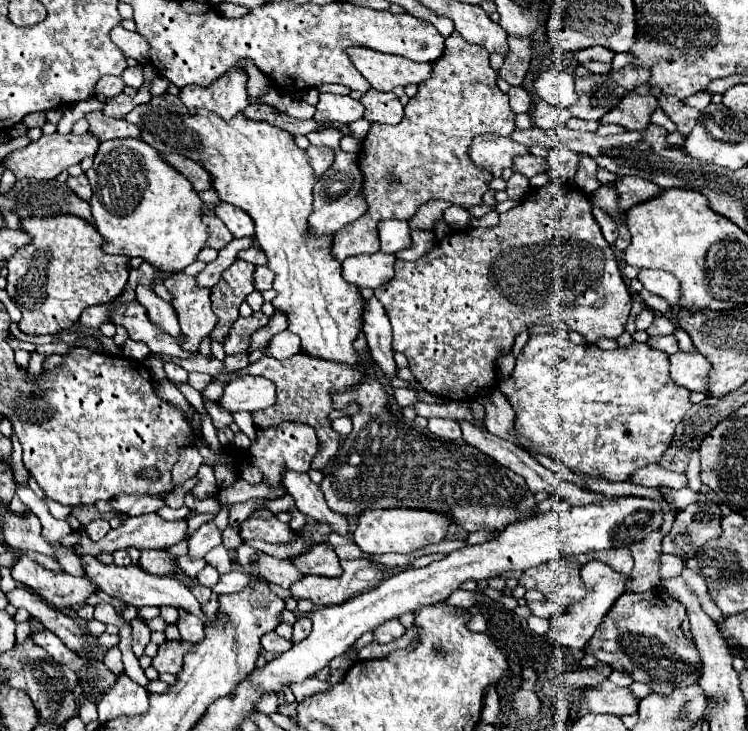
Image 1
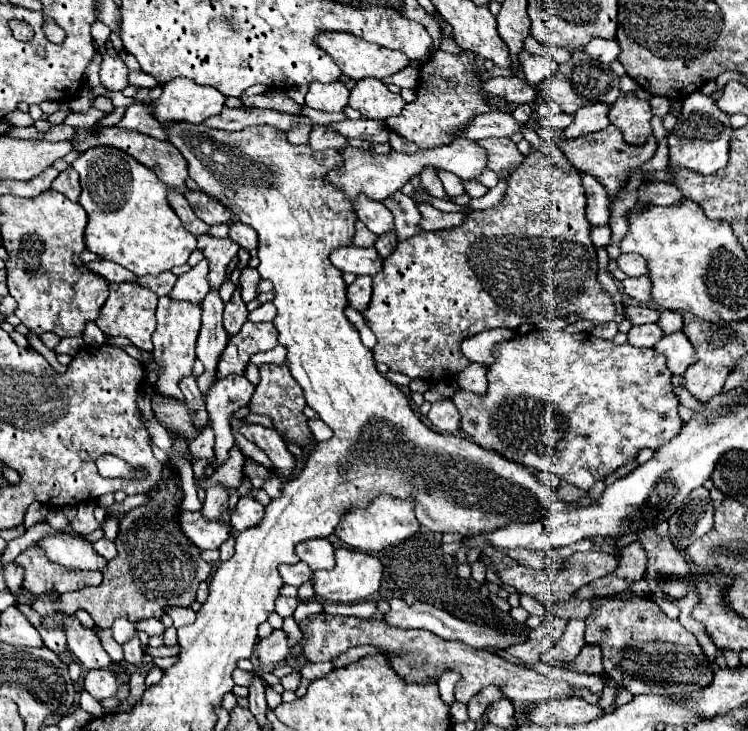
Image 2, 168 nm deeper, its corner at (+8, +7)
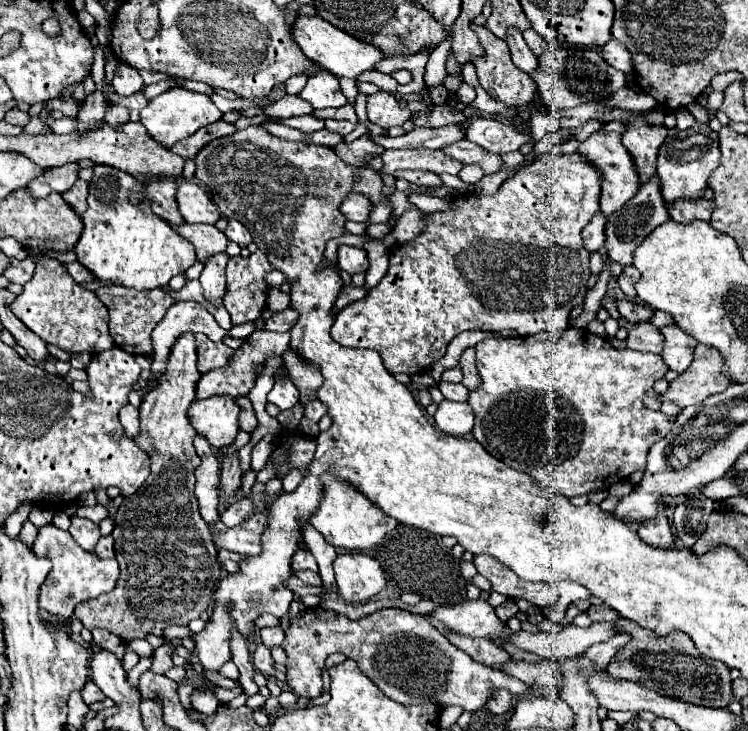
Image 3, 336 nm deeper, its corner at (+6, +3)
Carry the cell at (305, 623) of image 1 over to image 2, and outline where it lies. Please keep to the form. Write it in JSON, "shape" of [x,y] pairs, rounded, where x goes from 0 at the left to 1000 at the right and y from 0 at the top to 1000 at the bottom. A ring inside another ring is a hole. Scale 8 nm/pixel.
{"shape":[[[366,862],[358,873],[350,873],[342,884],[342,897],[353,911],[372,911],[385,895],[385,876],[380,862]]]}

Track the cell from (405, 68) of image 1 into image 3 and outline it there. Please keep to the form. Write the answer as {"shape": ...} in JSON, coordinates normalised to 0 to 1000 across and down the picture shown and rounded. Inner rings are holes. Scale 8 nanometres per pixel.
{"shape":[[[417,22],[417,25],[398,25],[398,30],[393,33],[393,52],[398,57],[398,63],[404,66],[404,71],[422,85],[425,90],[430,90],[433,96],[444,98],[452,107],[479,107],[481,101],[500,96],[503,88],[516,79],[516,74],[508,66],[500,66],[497,60],[479,55],[473,49],[468,49],[465,44],[457,44],[455,38],[444,36],[441,30]]]}

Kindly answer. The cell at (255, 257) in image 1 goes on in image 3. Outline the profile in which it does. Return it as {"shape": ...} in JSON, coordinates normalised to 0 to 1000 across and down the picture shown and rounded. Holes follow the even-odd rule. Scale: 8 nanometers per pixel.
{"shape":[[[305,301],[305,312],[299,315],[299,320],[305,323],[305,328],[316,331],[318,337],[332,337],[337,331],[332,312],[326,306],[321,306],[318,301]]]}

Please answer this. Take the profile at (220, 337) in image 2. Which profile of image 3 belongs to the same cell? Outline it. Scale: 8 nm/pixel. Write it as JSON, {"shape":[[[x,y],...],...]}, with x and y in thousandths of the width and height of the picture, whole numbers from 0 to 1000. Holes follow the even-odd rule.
{"shape":[[[294,345],[294,347],[275,356],[273,369],[267,375],[267,389],[270,389],[270,397],[273,397],[273,408],[286,421],[297,419],[297,405],[302,399],[302,358],[305,358],[305,347]]]}

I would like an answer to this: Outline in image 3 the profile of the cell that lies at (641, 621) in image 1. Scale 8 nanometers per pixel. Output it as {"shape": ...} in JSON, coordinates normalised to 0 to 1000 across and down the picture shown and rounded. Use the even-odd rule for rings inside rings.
{"shape":[[[826,845],[826,865],[842,867],[842,878],[824,892],[810,919],[824,930],[853,933],[869,944],[877,944],[885,952],[896,952],[912,960],[941,963],[949,969],[971,969],[979,955],[979,927],[976,914],[960,903],[939,897],[922,870],[914,865],[896,865],[896,870],[877,870],[874,865],[848,854],[845,848]]]}

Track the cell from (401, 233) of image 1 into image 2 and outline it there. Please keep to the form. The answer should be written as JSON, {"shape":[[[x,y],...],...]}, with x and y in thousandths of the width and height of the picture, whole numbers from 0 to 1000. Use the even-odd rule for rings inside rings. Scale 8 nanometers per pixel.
{"shape":[[[481,265],[476,268],[476,293],[479,293],[479,301],[487,304],[500,320],[513,320],[519,315],[527,312],[527,301],[524,301],[524,293],[521,287],[511,279],[511,276],[503,276],[503,274],[495,274],[492,268]]]}

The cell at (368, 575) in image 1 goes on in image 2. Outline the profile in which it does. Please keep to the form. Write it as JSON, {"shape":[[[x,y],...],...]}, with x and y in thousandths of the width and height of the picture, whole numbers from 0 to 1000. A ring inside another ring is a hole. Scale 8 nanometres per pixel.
{"shape":[[[455,750],[455,752],[447,755],[447,763],[449,763],[449,774],[444,780],[428,780],[417,788],[422,815],[428,815],[439,824],[471,826],[471,824],[479,824],[484,818],[495,818],[497,813],[503,813],[508,807],[511,772],[503,761],[487,758],[487,755],[479,755],[479,752]]]}

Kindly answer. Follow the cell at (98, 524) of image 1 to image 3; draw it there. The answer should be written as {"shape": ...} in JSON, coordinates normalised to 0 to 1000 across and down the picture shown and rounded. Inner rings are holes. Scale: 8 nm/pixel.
{"shape":[[[96,706],[96,720],[94,720],[96,736],[112,750],[112,752],[126,752],[126,744],[134,739],[134,722],[118,709]]]}

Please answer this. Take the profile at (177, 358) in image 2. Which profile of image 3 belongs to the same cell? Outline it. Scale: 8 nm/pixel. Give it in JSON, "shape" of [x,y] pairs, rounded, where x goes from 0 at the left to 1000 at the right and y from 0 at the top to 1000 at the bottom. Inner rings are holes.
{"shape":[[[246,454],[233,476],[227,479],[222,509],[211,517],[211,528],[201,534],[187,555],[187,594],[179,599],[184,610],[201,621],[203,627],[203,648],[190,662],[190,668],[166,681],[158,703],[152,709],[155,720],[150,728],[155,747],[155,766],[160,769],[160,791],[150,810],[136,813],[126,821],[104,826],[99,834],[102,848],[112,854],[112,859],[142,859],[144,865],[160,870],[166,878],[174,873],[193,873],[198,865],[217,870],[219,859],[227,854],[251,854],[278,832],[283,824],[283,810],[289,804],[289,793],[297,788],[297,777],[289,766],[289,750],[281,739],[281,722],[270,711],[265,700],[265,687],[259,679],[262,651],[259,643],[267,637],[267,624],[262,621],[257,602],[262,596],[259,583],[254,580],[251,558],[262,547],[262,523],[267,520],[267,509],[262,503],[262,468],[257,454]]]}

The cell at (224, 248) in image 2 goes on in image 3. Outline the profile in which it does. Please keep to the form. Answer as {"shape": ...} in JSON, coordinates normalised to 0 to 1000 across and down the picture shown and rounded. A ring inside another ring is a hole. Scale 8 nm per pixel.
{"shape":[[[243,306],[243,309],[233,309],[233,315],[249,326],[251,331],[259,334],[262,339],[262,350],[267,358],[275,358],[275,353],[291,347],[291,345],[302,345],[305,337],[305,326],[299,323],[299,317],[294,317],[289,309],[281,306]]]}

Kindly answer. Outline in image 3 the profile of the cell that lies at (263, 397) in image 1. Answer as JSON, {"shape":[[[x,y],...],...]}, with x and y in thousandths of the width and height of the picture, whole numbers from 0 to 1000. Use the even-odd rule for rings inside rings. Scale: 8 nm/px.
{"shape":[[[283,542],[254,555],[254,572],[265,594],[273,594],[283,613],[307,607],[318,594],[318,553],[310,542]]]}

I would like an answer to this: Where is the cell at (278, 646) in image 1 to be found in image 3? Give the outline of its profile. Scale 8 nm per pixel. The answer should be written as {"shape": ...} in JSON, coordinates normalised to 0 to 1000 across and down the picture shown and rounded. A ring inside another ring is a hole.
{"shape":[[[374,856],[369,859],[350,859],[348,862],[348,870],[350,870],[350,878],[358,884],[358,886],[366,886],[366,884],[374,884],[377,876],[380,876],[380,862]]]}

